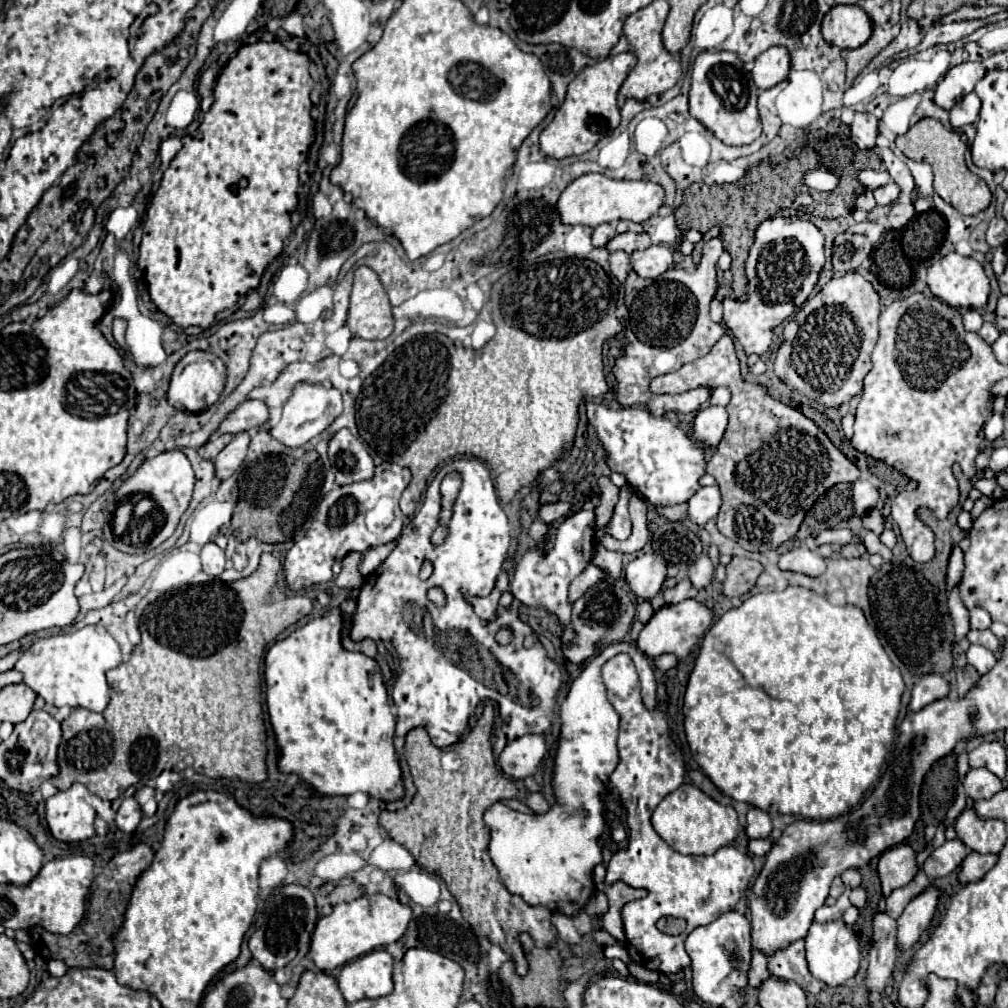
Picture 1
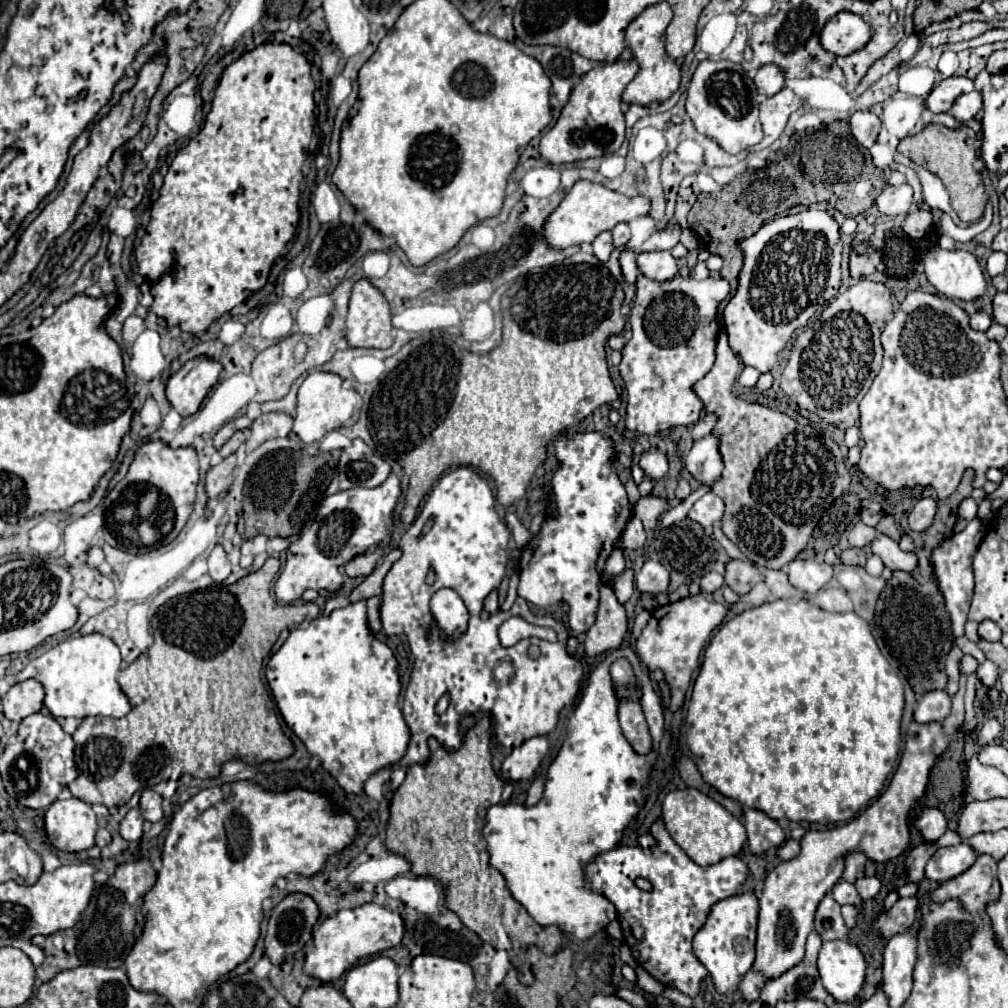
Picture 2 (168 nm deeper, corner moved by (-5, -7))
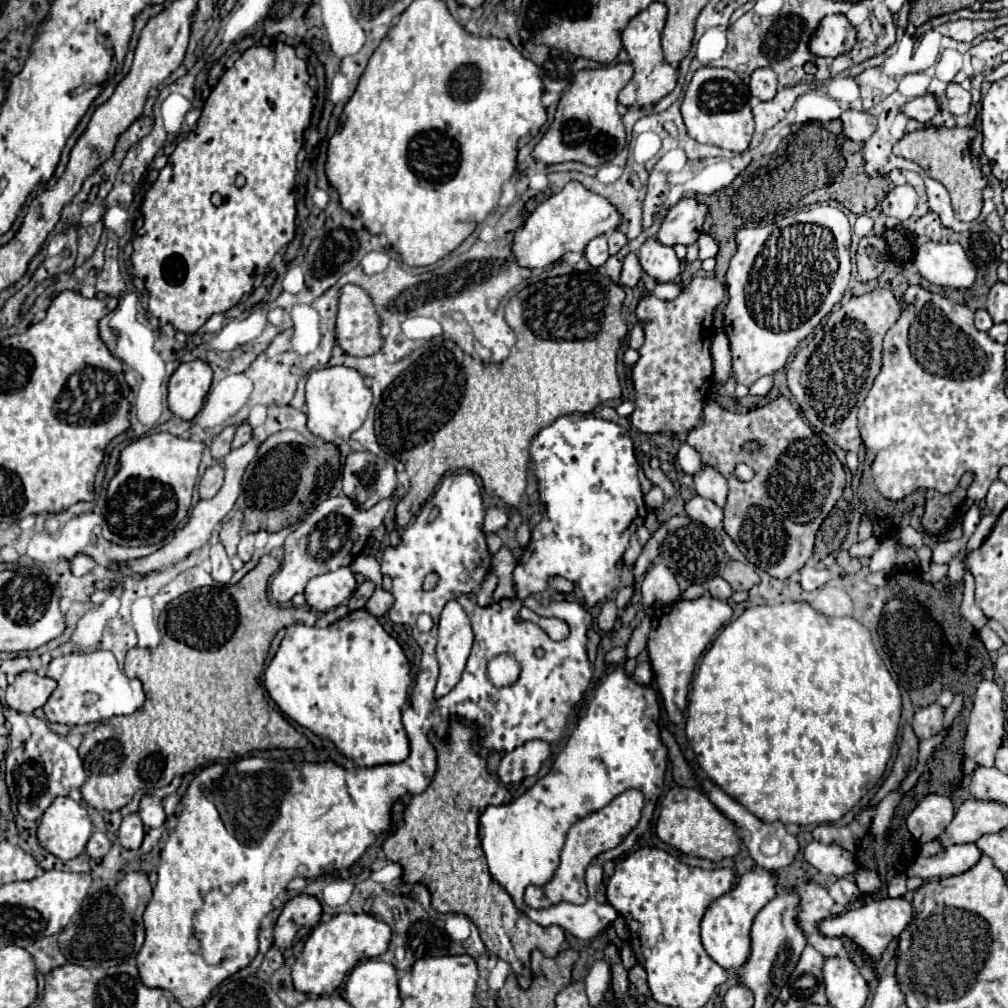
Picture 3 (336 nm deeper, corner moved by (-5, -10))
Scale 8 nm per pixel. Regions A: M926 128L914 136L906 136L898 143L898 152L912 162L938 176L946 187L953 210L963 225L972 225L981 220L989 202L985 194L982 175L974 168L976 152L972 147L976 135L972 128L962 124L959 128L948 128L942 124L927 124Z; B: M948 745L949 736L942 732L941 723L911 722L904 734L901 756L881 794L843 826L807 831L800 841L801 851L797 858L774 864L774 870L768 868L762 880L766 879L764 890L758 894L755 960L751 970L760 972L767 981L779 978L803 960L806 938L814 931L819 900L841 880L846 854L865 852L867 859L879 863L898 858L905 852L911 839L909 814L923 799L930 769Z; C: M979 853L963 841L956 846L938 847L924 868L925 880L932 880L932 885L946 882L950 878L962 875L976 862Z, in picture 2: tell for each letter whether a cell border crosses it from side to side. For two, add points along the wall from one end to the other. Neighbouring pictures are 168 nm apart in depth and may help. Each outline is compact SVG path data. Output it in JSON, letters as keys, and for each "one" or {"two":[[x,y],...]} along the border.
{"A":"one","B":"one","C":"one"}

